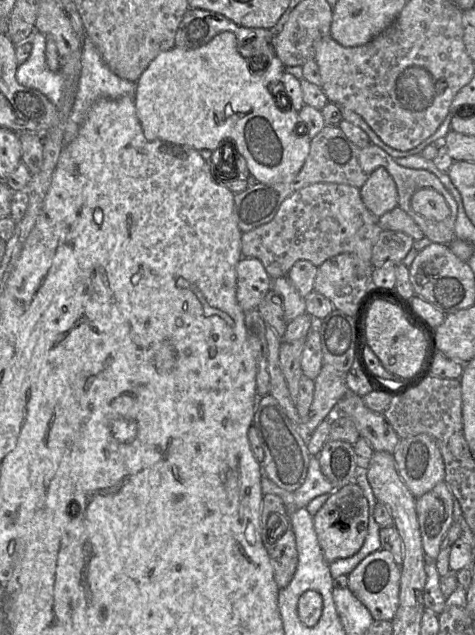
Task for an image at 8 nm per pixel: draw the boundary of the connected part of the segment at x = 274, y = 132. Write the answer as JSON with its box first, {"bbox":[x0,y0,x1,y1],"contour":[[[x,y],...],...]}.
{"bbox":[135,31,311,184],"contour":[[[229,31],[219,33],[207,44],[195,49],[183,49],[177,46],[160,53],[141,74],[136,81],[135,92],[135,109],[137,118],[141,124],[143,134],[148,141],[161,140],[174,144],[189,146],[197,151],[210,150],[214,151],[225,143],[233,145],[236,154],[244,157],[250,174],[260,183],[272,184],[280,182],[289,182],[296,177],[302,169],[306,158],[310,152],[311,138],[308,131],[305,135],[300,131],[299,113],[293,109],[293,104],[287,105],[285,110],[280,108],[273,95],[274,86],[280,82],[285,73],[285,66],[281,60],[274,56],[264,72],[253,73],[248,65],[247,60],[239,53],[236,36]]]}

